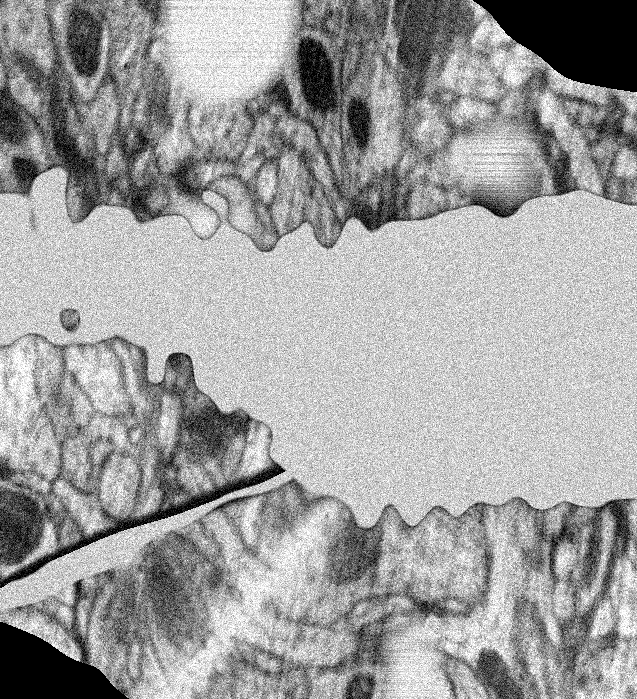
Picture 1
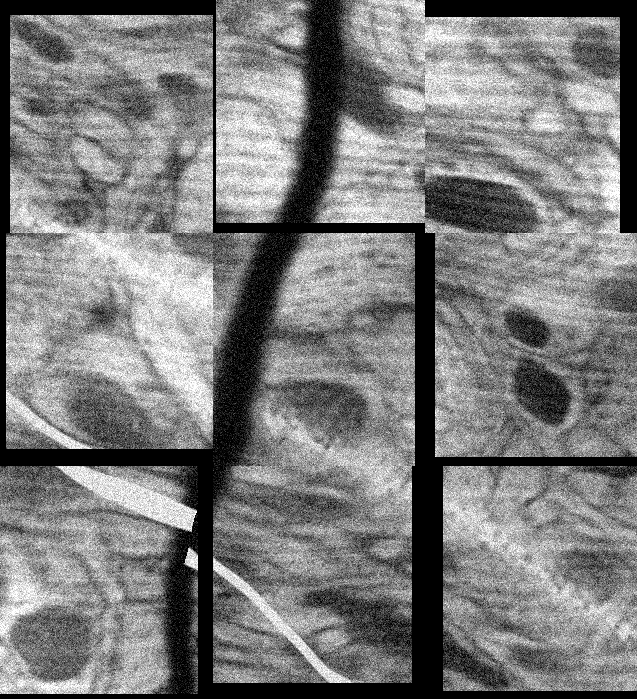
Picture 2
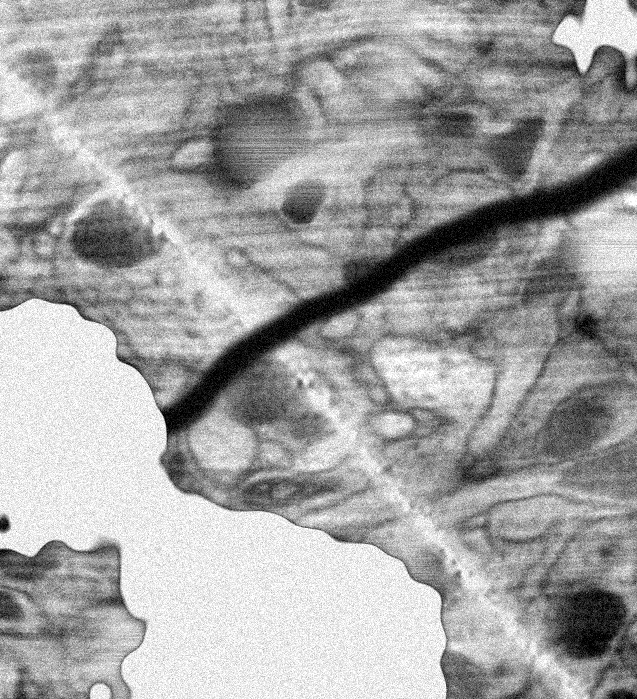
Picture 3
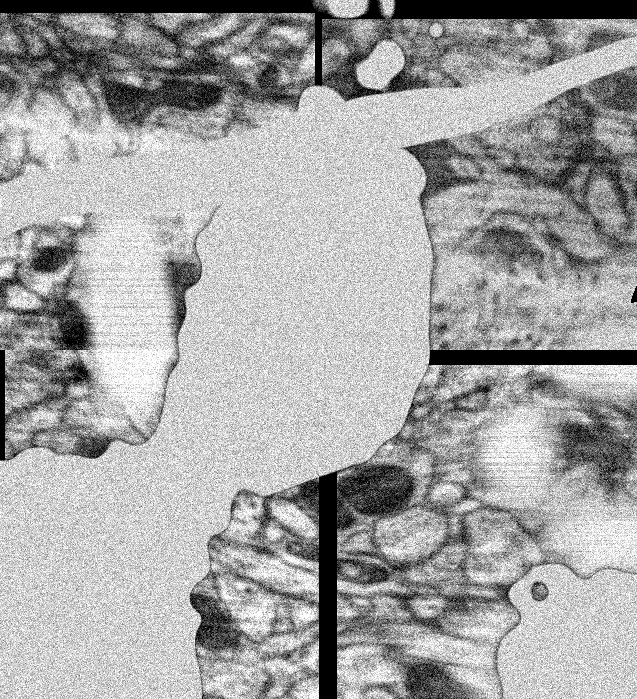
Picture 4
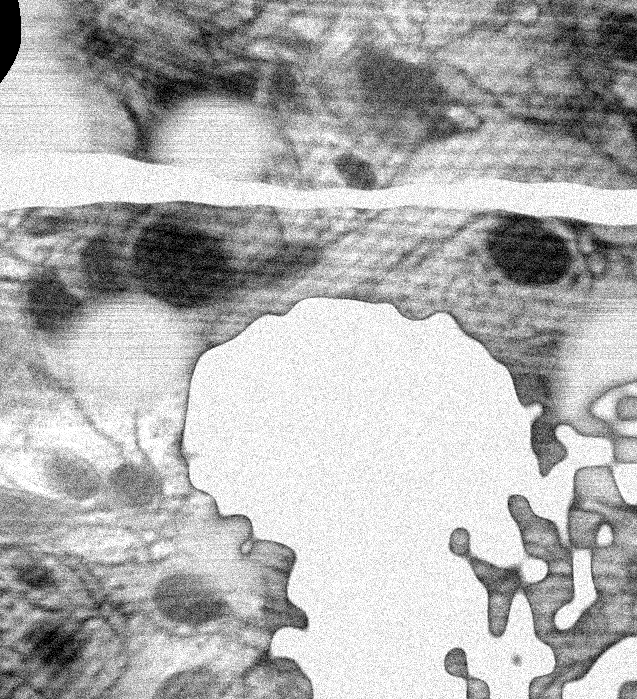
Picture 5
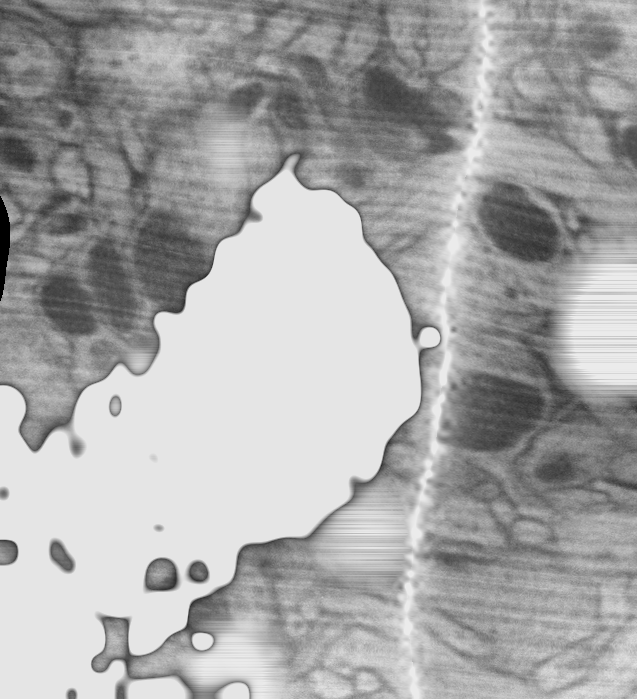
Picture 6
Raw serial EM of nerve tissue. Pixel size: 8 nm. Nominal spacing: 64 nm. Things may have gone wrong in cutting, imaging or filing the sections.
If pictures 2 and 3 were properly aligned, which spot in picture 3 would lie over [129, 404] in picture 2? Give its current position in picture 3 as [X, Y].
[561, 408]

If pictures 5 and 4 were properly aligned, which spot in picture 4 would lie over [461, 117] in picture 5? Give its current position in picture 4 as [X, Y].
[463, 167]

